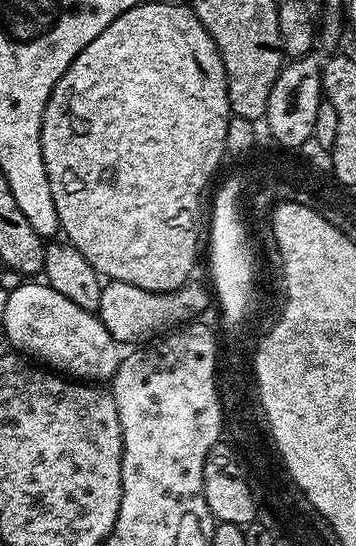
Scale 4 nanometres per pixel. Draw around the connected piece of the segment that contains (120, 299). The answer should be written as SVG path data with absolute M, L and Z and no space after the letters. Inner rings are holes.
M107 281L102 288L97 316L109 331L109 335L113 335L115 341L127 347L156 340L164 333L194 322L195 313L203 313L207 309L206 291L194 283L182 285L180 289L168 293L145 291L141 287L133 287L133 283L120 281Z

